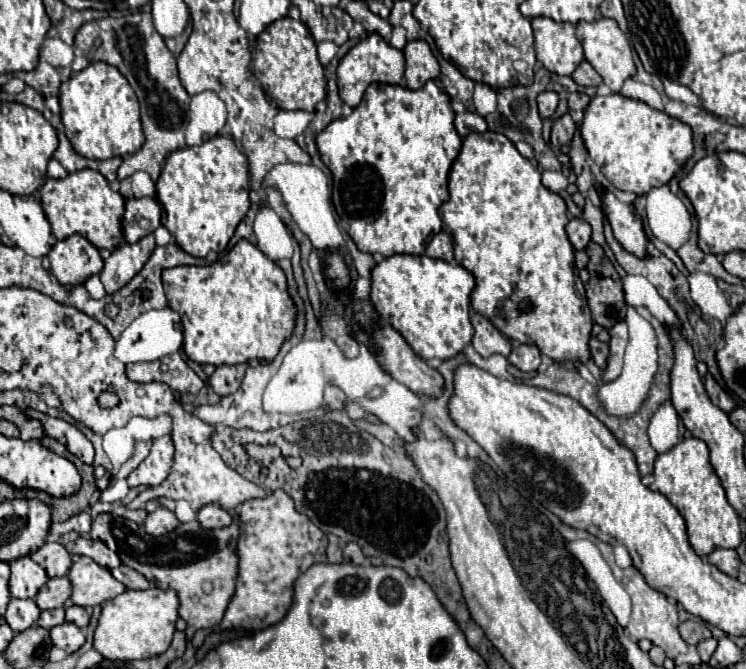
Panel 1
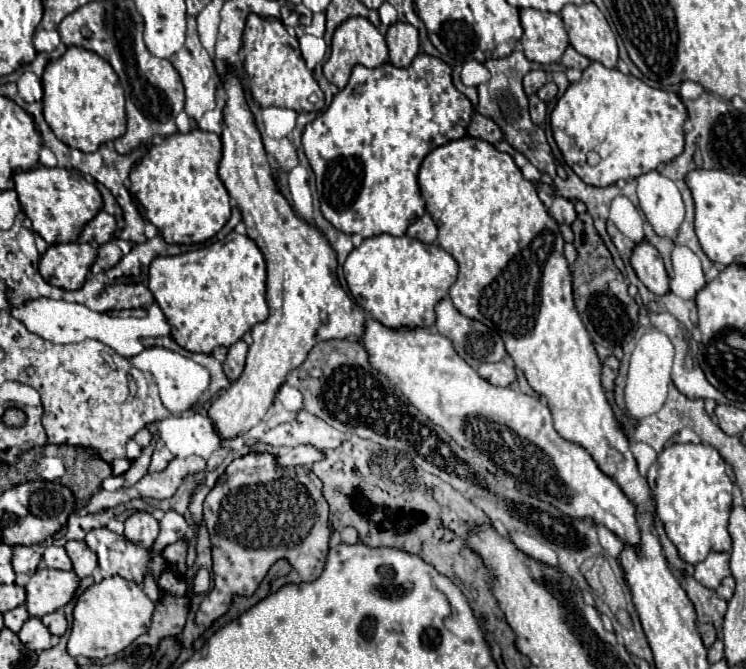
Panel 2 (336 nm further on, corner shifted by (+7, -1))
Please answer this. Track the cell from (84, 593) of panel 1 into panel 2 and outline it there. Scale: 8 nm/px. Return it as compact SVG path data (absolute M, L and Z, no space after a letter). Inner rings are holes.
M39 568L27 582L25 608L31 616L45 616L63 608L75 594L79 578L73 572Z

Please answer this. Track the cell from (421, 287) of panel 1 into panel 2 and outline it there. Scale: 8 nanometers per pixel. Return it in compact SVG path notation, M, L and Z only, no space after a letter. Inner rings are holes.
M379 234L373 238L365 238L361 246L353 248L343 264L343 274L349 286L351 296L355 302L371 314L375 320L389 328L399 326L421 326L431 328L435 324L435 304L443 300L449 294L451 284L457 280L457 262L449 252L445 252L437 244L423 244L409 236L391 236L391 234Z

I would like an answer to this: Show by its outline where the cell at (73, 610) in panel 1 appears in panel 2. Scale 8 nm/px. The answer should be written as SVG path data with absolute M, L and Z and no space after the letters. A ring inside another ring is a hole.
M55 610L51 614L45 614L41 618L41 622L47 626L47 630L53 634L53 636L61 636L65 630L67 630L67 620L63 616L63 610Z

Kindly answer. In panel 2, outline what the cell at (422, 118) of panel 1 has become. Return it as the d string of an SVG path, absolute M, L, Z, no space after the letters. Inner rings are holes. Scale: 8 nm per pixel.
M417 54L415 60L407 66L407 68L397 68L389 62L381 64L379 68L365 68L361 64L357 64L353 70L351 70L351 78L347 82L347 86L343 90L339 90L333 98L333 102L329 104L329 108L317 116L313 122L309 122L301 134L301 144L305 148L305 156L315 172L315 178L317 178L317 194L319 194L319 204L321 204L321 214L341 232L345 234L361 234L363 238L369 238L369 236L375 236L375 234L391 234L391 236L403 236L407 232L407 228L417 220L421 218L421 214L425 214L425 200L421 198L421 192L419 192L419 184L417 184L417 172L419 172L419 166L423 162L423 158L437 146L443 146L451 140L459 140L463 136L467 136L467 128L469 128L469 122L471 122L471 116L473 116L473 104L467 100L465 94L461 94L455 86L453 86L453 80L451 80L451 68L435 58L435 56L429 56L429 54Z

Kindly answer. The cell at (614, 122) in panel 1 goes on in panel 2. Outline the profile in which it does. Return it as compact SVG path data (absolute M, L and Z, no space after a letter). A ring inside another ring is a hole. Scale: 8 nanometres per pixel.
M591 62L581 80L571 82L565 94L557 100L551 112L553 138L573 172L591 186L611 186L617 180L637 178L655 170L663 162L671 162L683 152L683 122L687 110L675 92L651 88L633 74L621 74L617 68L605 68L601 62Z

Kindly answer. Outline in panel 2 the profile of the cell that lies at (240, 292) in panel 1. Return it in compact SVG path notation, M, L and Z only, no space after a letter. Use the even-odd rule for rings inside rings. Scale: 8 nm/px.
M237 232L193 252L159 256L149 266L149 290L171 326L173 340L189 352L205 354L217 346L229 348L267 318L265 278L261 250L249 236Z

